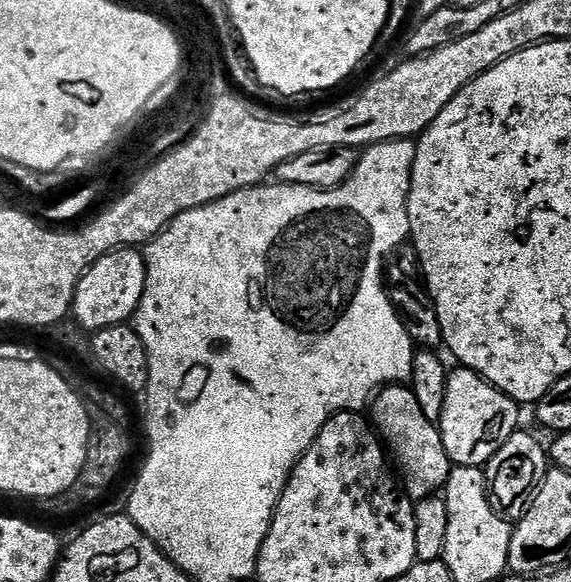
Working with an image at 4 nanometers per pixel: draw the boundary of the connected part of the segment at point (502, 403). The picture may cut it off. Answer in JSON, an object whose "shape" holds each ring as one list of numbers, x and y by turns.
{"shape":[[456,367,448,374,446,383,446,407,442,407,442,415,438,422,442,443,446,447,446,455,452,460,453,466,465,465,466,467,481,468,488,464,505,443,518,432,516,425,520,421,521,406,506,396,500,389,496,389,484,377,480,377,473,369]]}

